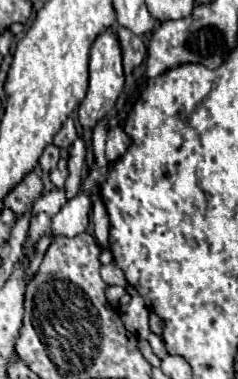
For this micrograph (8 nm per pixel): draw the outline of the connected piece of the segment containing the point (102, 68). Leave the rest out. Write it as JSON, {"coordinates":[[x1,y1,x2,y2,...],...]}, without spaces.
{"coordinates":[[108,28,94,40,92,50,90,50,90,86,88,86,86,98,82,100,82,104,78,108,78,120,82,124,82,128,94,128,98,120,106,118,114,110,122,88,124,88,122,50,120,50,116,30]]}

